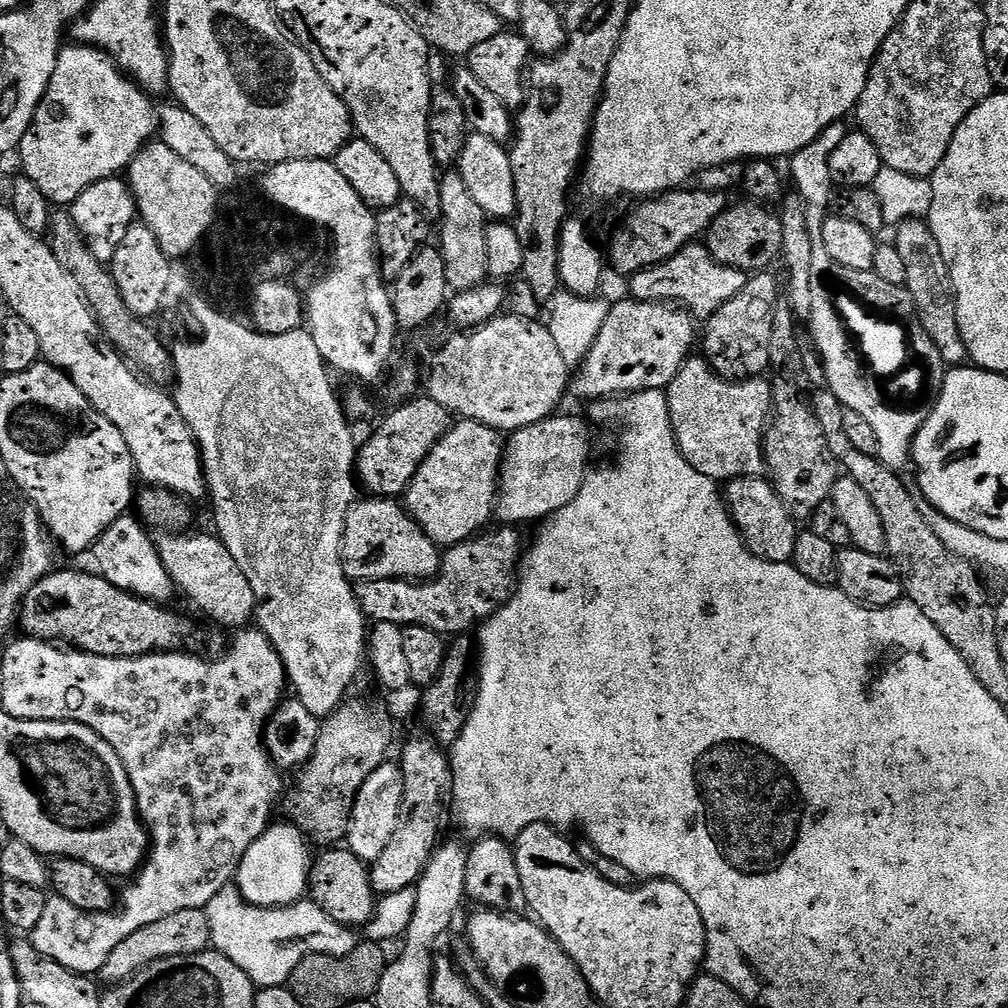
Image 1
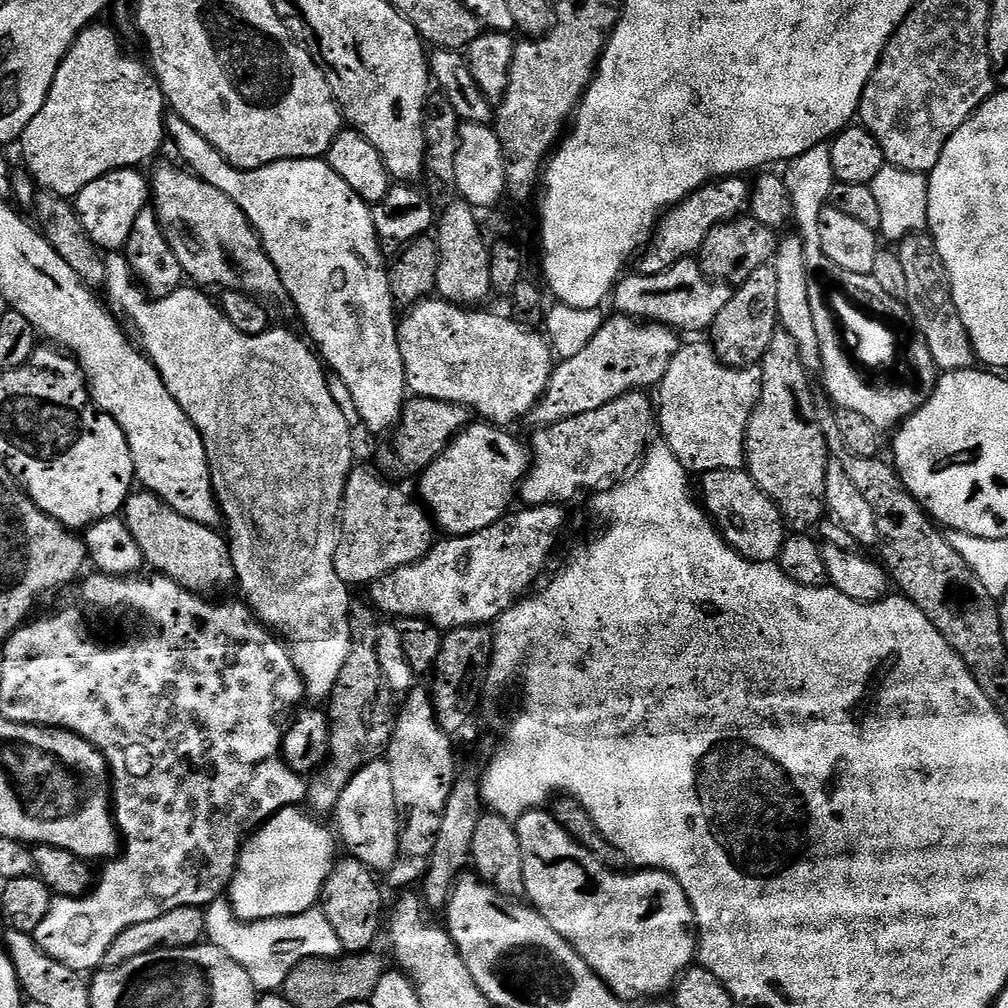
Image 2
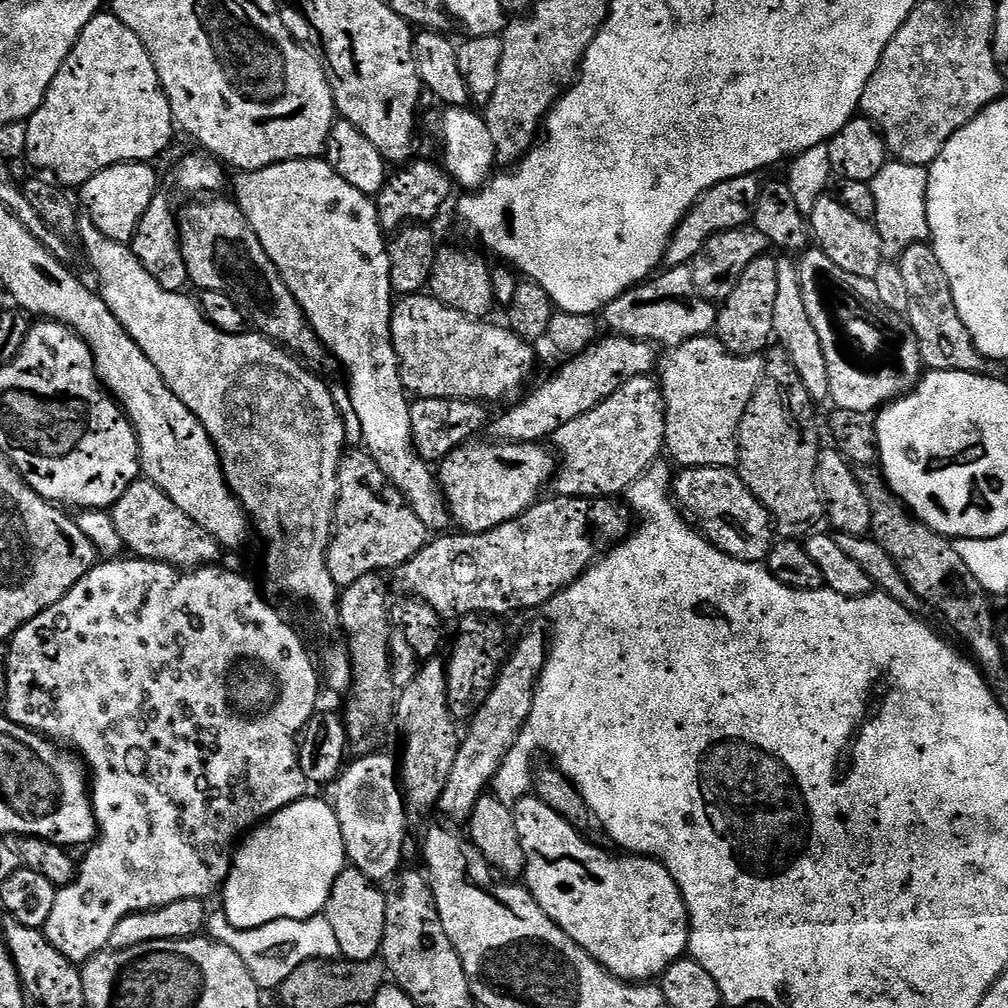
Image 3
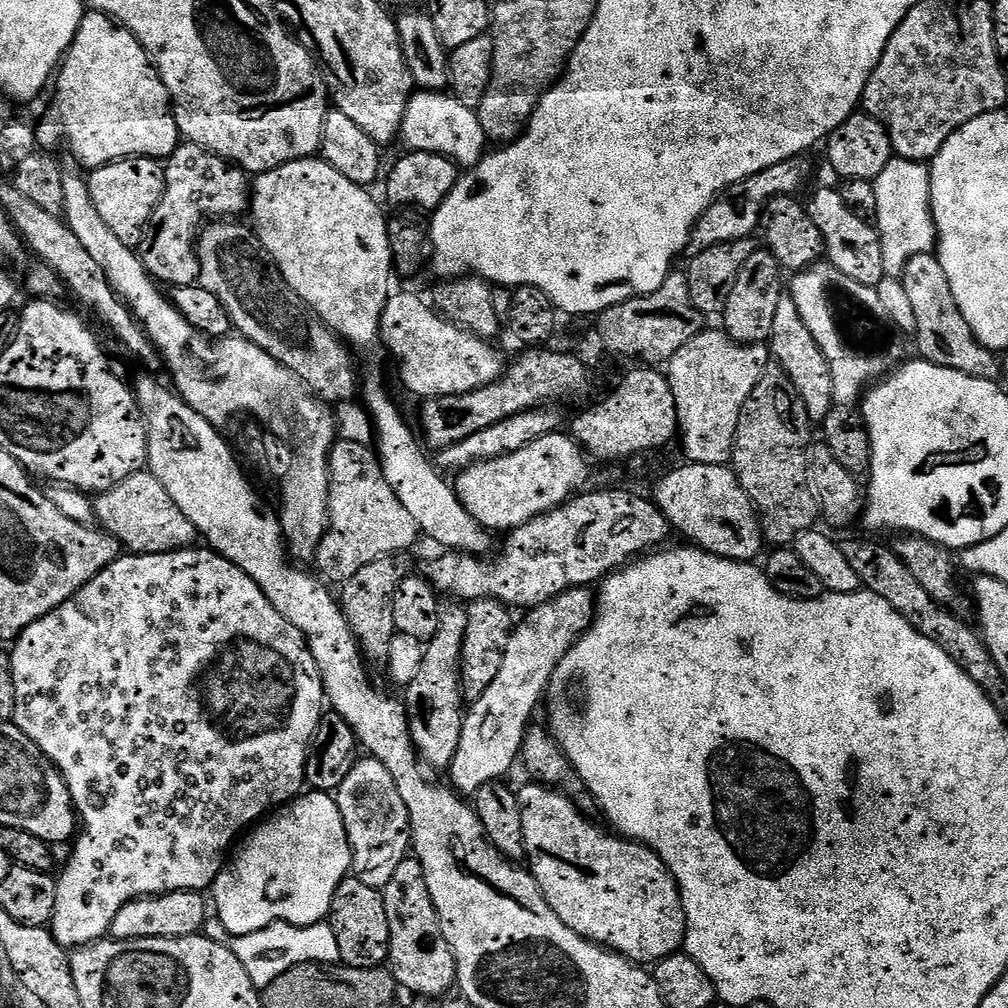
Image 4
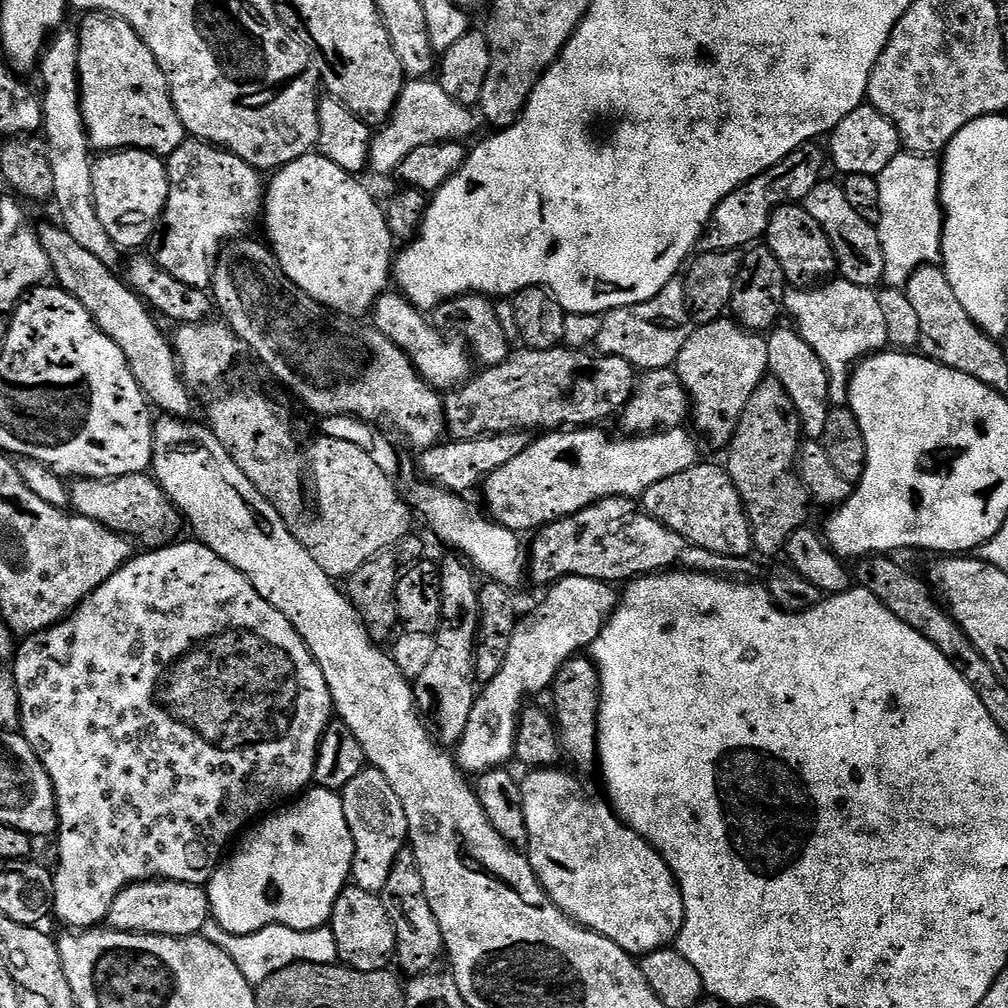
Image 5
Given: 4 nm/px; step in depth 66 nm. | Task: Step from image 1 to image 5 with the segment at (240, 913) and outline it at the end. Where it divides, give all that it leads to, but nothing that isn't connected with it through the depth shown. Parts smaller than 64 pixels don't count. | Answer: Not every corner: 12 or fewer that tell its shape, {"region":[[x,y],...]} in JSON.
{"region":[[331,927],[202,933],[253,986],[291,964],[335,964]]}

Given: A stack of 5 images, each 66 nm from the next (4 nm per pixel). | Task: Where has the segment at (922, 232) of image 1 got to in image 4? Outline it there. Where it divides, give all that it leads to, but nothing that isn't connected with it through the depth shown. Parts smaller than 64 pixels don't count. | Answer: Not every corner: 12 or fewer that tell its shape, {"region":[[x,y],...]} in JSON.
{"region":[[914,254],[902,279],[919,355],[999,381],[950,290],[939,255]]}

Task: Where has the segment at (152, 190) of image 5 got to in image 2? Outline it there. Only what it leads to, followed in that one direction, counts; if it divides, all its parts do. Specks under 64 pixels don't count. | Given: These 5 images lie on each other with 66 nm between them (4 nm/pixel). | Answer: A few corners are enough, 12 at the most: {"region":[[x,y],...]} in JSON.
{"region":[[119,168],[74,197],[105,253],[127,249],[150,180]]}

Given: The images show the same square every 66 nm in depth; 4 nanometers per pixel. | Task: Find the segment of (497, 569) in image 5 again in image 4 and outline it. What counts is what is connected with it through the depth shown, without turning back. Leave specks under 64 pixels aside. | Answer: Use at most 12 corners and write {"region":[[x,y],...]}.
{"region":[[384,376],[362,380],[382,474],[441,549],[494,539],[428,461]]}

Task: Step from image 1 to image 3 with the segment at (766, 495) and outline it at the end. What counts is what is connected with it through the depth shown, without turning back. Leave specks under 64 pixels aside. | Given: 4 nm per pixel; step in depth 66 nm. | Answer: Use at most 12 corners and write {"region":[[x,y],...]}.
{"region":[[730,468],[683,469],[674,499],[718,550],[767,561],[773,516]]}

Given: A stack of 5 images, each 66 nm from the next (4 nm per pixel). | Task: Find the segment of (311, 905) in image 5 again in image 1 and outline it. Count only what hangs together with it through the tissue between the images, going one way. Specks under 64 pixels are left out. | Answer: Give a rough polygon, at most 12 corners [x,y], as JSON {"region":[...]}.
{"region":[[294,825],[269,826],[234,884],[246,904],[303,901],[314,863]]}

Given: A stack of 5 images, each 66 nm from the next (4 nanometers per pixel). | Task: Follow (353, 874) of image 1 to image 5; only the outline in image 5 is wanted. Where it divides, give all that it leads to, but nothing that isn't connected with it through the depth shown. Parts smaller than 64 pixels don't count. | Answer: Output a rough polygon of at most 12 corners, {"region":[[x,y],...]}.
{"region":[[345,886],[330,927],[339,963],[383,972],[396,931],[379,895]]}

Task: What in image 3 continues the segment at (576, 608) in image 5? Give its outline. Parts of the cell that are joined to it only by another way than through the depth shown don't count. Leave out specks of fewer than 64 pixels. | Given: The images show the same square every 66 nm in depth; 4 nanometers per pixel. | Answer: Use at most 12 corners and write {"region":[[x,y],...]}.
{"region":[[515,643],[469,721],[439,811],[471,820],[532,713],[547,660]]}

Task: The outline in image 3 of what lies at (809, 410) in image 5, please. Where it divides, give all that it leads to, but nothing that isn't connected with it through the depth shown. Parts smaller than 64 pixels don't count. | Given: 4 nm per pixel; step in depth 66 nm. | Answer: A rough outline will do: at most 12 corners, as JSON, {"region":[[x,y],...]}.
{"region":[[777,259],[775,343],[814,402],[830,396],[822,341],[802,298],[797,261]]}

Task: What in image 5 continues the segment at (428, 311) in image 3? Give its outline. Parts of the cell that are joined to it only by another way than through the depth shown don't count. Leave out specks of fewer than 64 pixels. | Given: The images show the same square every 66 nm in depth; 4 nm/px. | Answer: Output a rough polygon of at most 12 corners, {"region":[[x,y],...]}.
{"region":[[399,291],[370,320],[433,388],[473,375],[474,360]]}

